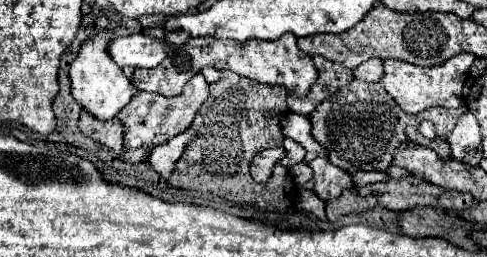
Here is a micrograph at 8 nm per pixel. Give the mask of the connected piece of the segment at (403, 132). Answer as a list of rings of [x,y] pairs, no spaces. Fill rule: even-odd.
[[[352,79],[348,85],[340,87],[334,95],[330,95],[326,101],[322,101],[308,117],[312,121],[312,135],[314,139],[328,151],[328,159],[348,171],[386,171],[392,167],[396,151],[410,141],[412,145],[426,145],[438,153],[438,157],[448,159],[450,147],[442,137],[454,129],[458,117],[466,111],[462,109],[428,109],[426,113],[420,113],[418,117],[410,117],[398,109],[398,103],[382,89],[380,83],[366,83],[360,79]],[[422,121],[432,121],[436,127],[436,139],[426,139],[420,135],[418,125]]]

